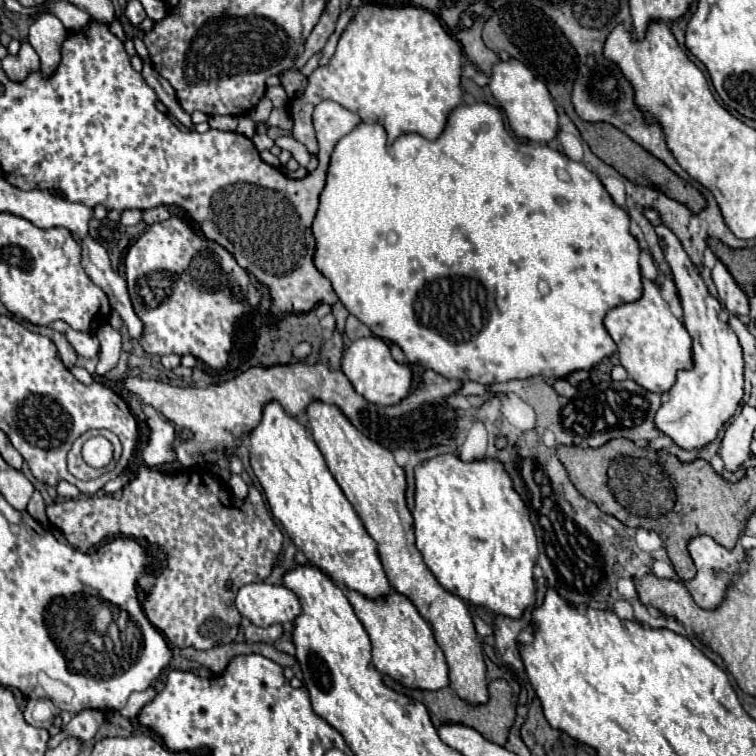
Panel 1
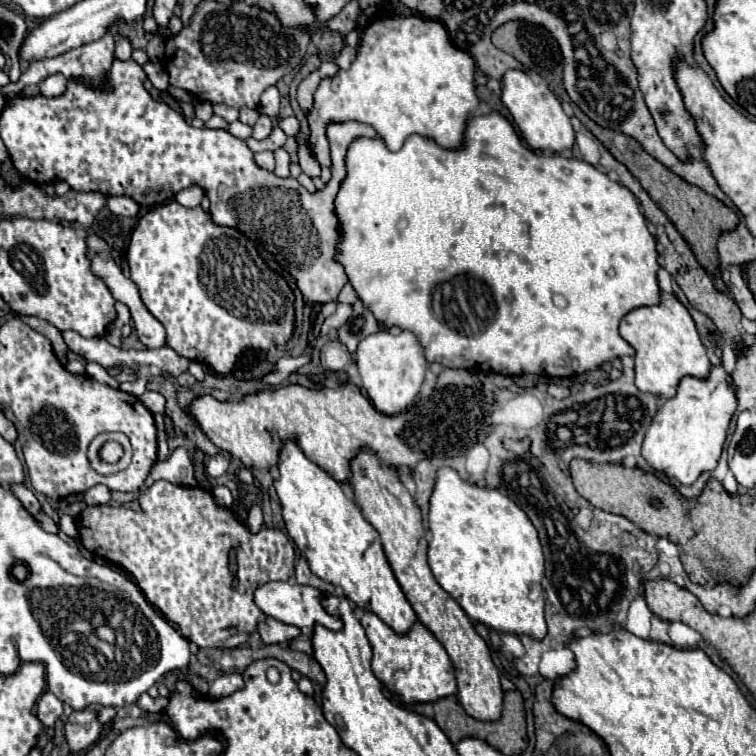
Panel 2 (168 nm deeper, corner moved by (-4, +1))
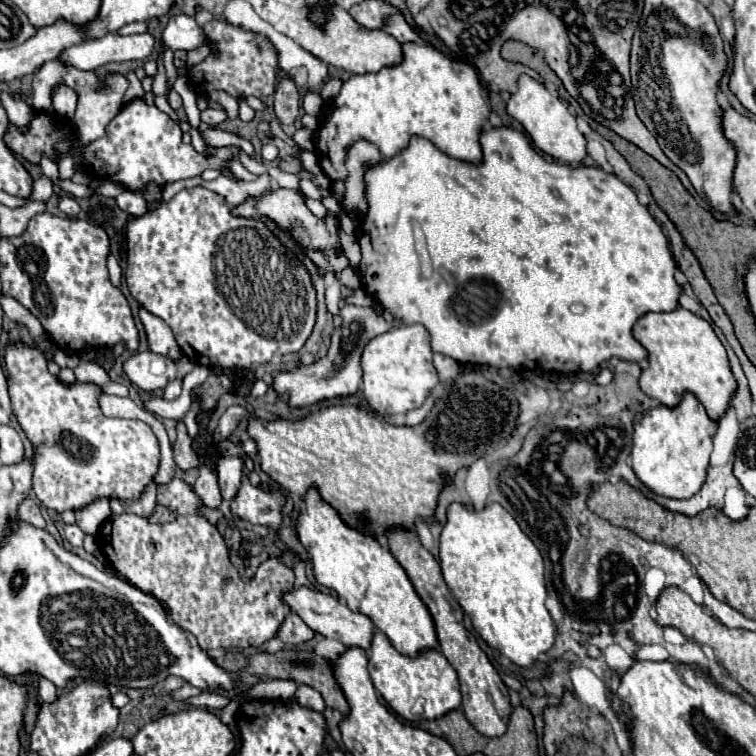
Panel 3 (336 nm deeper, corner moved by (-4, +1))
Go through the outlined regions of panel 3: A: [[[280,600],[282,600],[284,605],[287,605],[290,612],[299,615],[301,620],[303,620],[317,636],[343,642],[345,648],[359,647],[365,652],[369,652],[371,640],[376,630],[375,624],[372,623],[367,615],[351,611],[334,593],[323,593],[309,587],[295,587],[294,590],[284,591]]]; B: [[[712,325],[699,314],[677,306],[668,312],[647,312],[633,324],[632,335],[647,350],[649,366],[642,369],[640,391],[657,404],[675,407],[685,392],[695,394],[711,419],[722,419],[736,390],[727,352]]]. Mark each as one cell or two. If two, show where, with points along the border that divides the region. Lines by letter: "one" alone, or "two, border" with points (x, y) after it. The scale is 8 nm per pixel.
A: one
B: one

